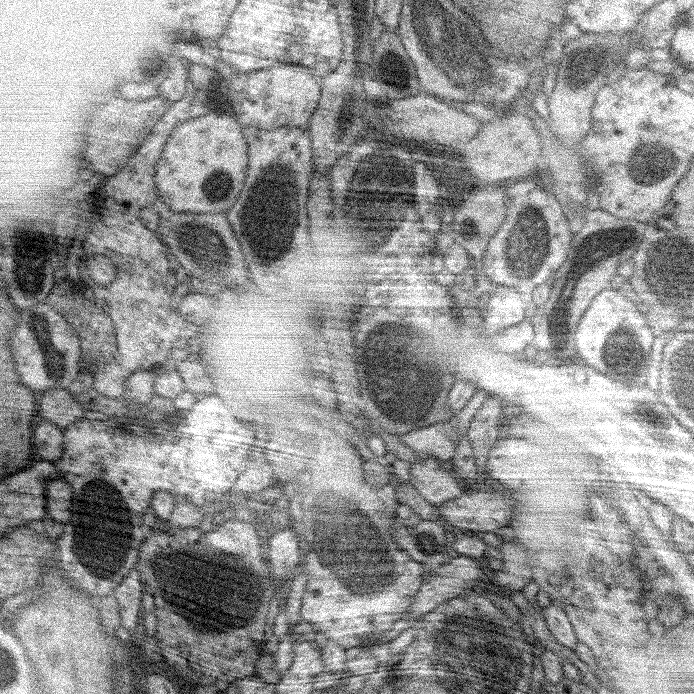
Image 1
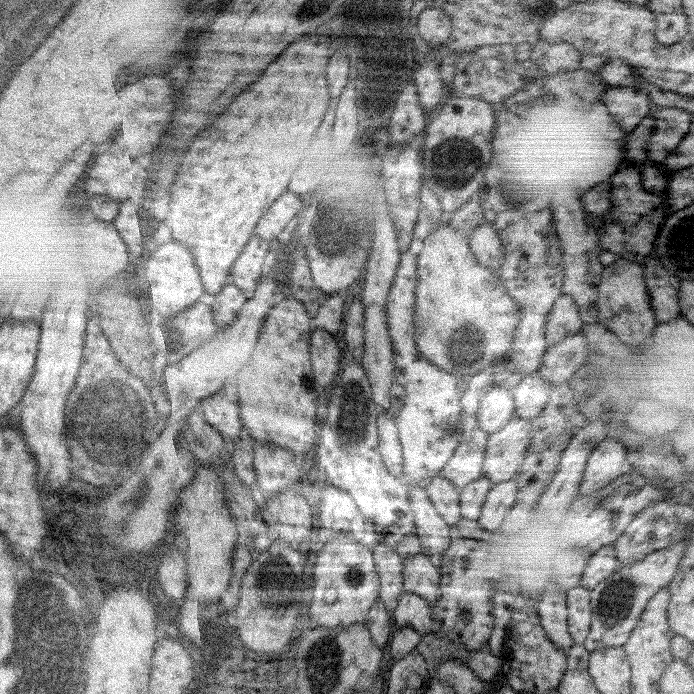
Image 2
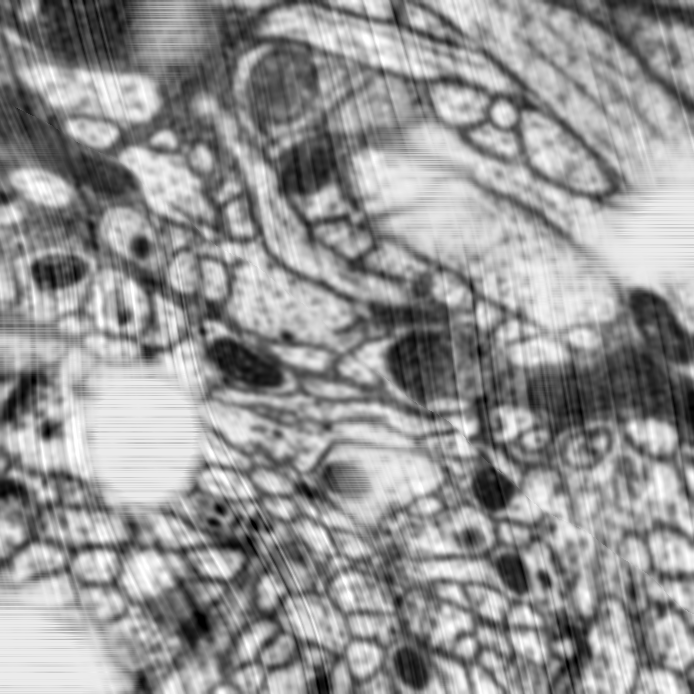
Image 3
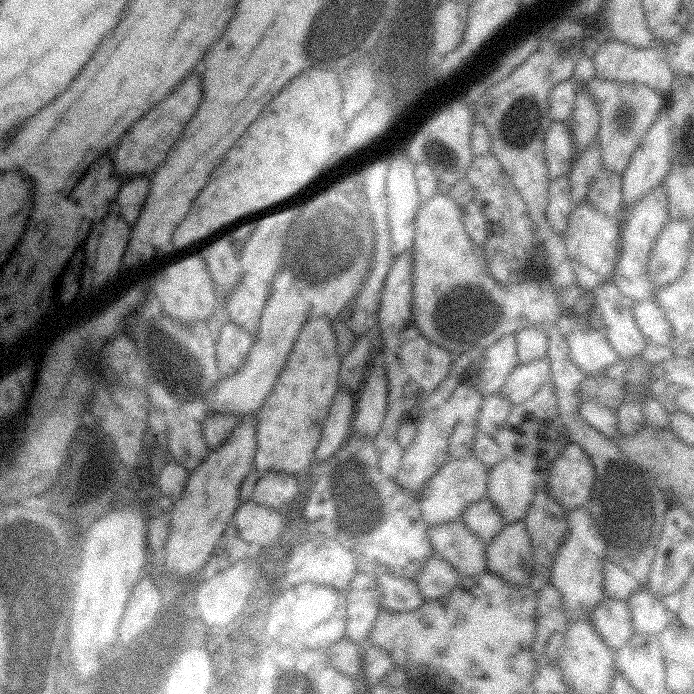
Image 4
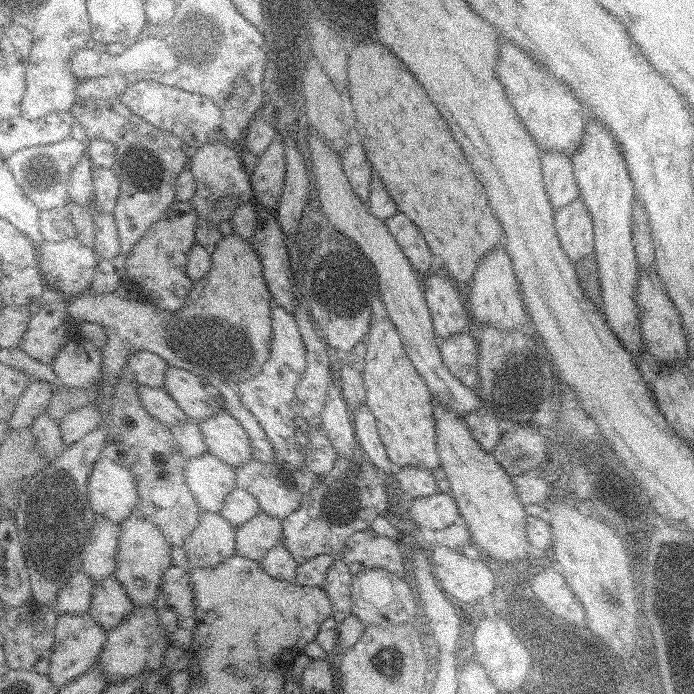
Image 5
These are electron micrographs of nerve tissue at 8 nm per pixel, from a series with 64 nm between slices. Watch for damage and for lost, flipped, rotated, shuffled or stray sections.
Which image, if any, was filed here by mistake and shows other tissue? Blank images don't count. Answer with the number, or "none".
1

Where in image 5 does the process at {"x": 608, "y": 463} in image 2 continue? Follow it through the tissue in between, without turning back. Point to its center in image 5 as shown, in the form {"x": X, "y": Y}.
{"x": 112, "y": 488}

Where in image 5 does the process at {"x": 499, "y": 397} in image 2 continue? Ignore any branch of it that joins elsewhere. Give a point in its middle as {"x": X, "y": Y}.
{"x": 227, "y": 439}

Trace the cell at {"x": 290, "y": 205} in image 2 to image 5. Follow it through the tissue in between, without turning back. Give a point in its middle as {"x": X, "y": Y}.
{"x": 411, "y": 241}

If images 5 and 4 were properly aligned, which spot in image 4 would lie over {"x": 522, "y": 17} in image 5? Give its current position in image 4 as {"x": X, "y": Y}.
{"x": 183, "y": 35}

